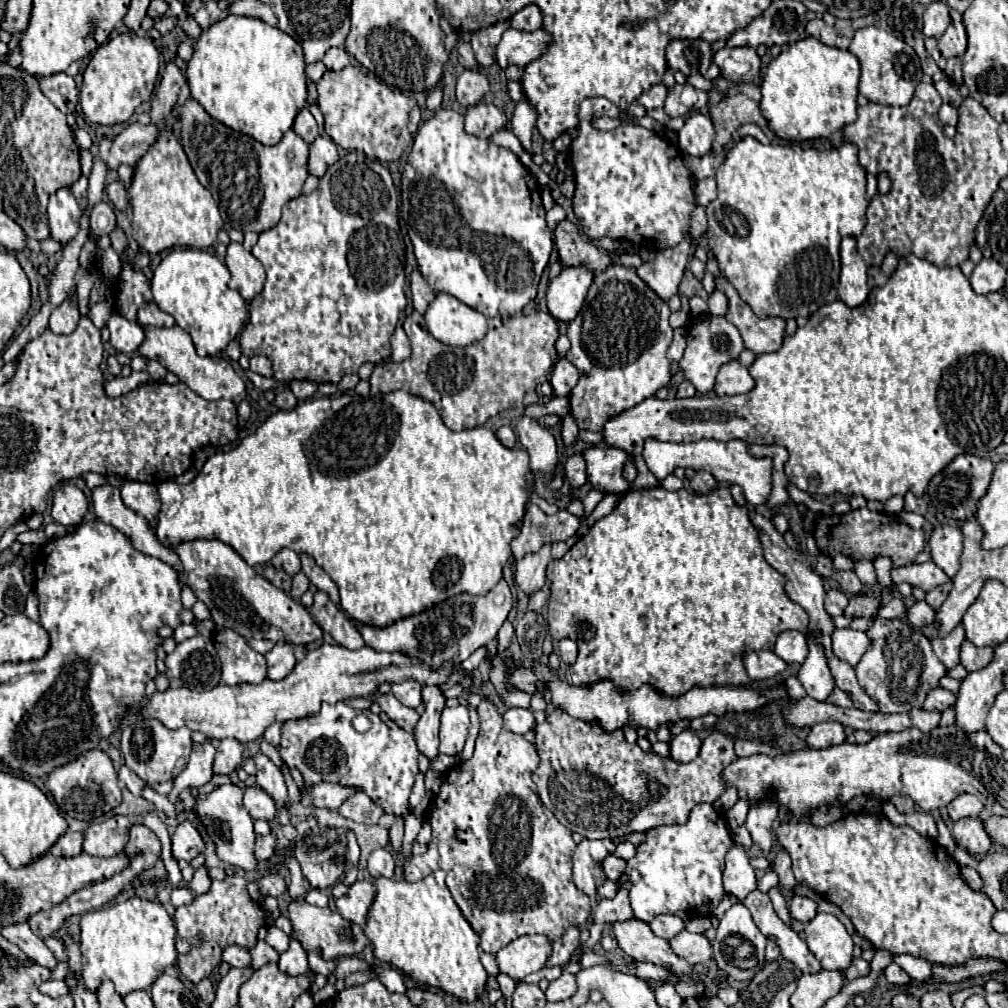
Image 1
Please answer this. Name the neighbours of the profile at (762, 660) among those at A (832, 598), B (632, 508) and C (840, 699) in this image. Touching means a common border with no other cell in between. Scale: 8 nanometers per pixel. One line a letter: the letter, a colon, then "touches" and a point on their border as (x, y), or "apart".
A: apart
B: touches (743, 662)
C: apart

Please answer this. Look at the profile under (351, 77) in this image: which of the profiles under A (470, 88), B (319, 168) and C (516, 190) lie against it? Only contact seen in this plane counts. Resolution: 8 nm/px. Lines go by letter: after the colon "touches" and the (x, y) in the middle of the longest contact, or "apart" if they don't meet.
A: apart
B: touches (332, 140)
C: touches (411, 144)

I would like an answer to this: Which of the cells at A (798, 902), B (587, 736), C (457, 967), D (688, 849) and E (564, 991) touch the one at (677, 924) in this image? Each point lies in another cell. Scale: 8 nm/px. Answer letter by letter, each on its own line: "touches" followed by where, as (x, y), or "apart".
A: apart
B: apart
C: apart
D: touches (670, 914)
E: apart

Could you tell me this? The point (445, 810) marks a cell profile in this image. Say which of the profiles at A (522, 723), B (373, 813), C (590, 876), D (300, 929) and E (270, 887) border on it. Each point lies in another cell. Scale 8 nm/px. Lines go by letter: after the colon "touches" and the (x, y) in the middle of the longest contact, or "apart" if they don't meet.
A: touches (509, 730)
B: apart
C: touches (572, 875)
D: apart
E: apart

